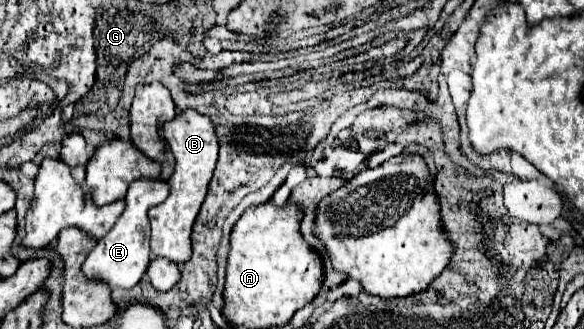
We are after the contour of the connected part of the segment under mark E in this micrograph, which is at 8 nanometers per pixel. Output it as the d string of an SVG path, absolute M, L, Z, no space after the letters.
M139 178L133 180L133 184L127 190L125 202L127 208L115 222L115 226L97 242L97 246L91 250L89 258L83 264L83 272L89 278L105 280L111 288L133 288L141 276L145 274L149 262L151 262L151 250L149 250L149 218L147 210L151 206L161 204L169 194L169 186L165 180L151 180L151 178Z

